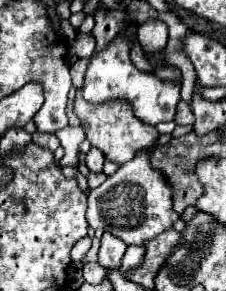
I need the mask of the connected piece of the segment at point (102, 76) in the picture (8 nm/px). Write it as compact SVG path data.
M128 28L124 36L116 36L106 48L98 50L86 68L82 96L94 104L108 102L108 100L122 100L128 102L134 110L134 116L146 124L160 124L174 120L176 104L180 102L180 88L182 82L162 80L154 72L138 70L130 60L130 50L134 44L134 28Z

